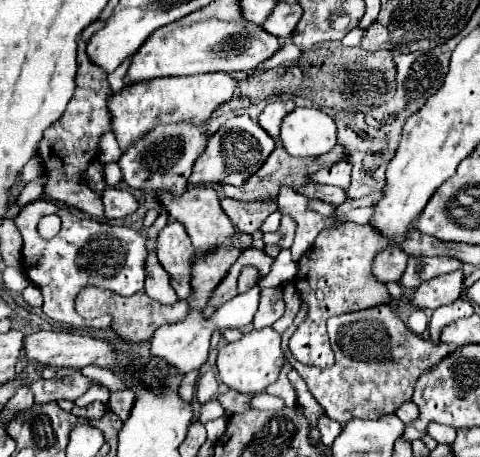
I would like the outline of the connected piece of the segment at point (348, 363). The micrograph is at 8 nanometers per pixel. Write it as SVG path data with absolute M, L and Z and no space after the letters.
M302 303L294 323L282 333L282 349L290 365L306 381L314 399L322 405L324 413L340 425L346 425L352 419L378 419L378 413L394 413L404 401L412 399L418 377L454 349L446 343L434 347L430 339L422 339L412 333L392 307L380 305L330 319L332 349L336 353L336 363L332 369L300 365L300 361L290 355L288 339L306 319L307 313L308 307Z

